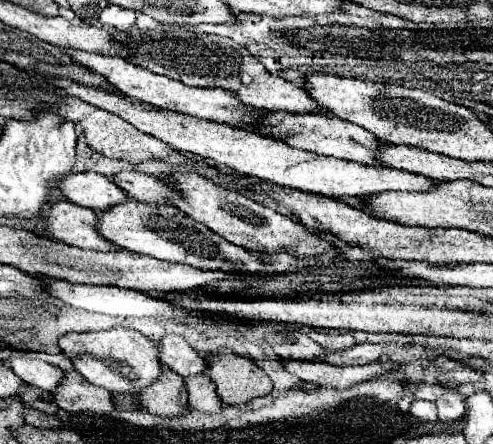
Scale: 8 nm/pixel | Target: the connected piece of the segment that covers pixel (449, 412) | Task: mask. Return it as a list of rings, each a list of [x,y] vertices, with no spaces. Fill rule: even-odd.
[[[445,396],[437,400],[437,410],[441,422],[457,422],[465,414],[465,404],[457,396]]]

